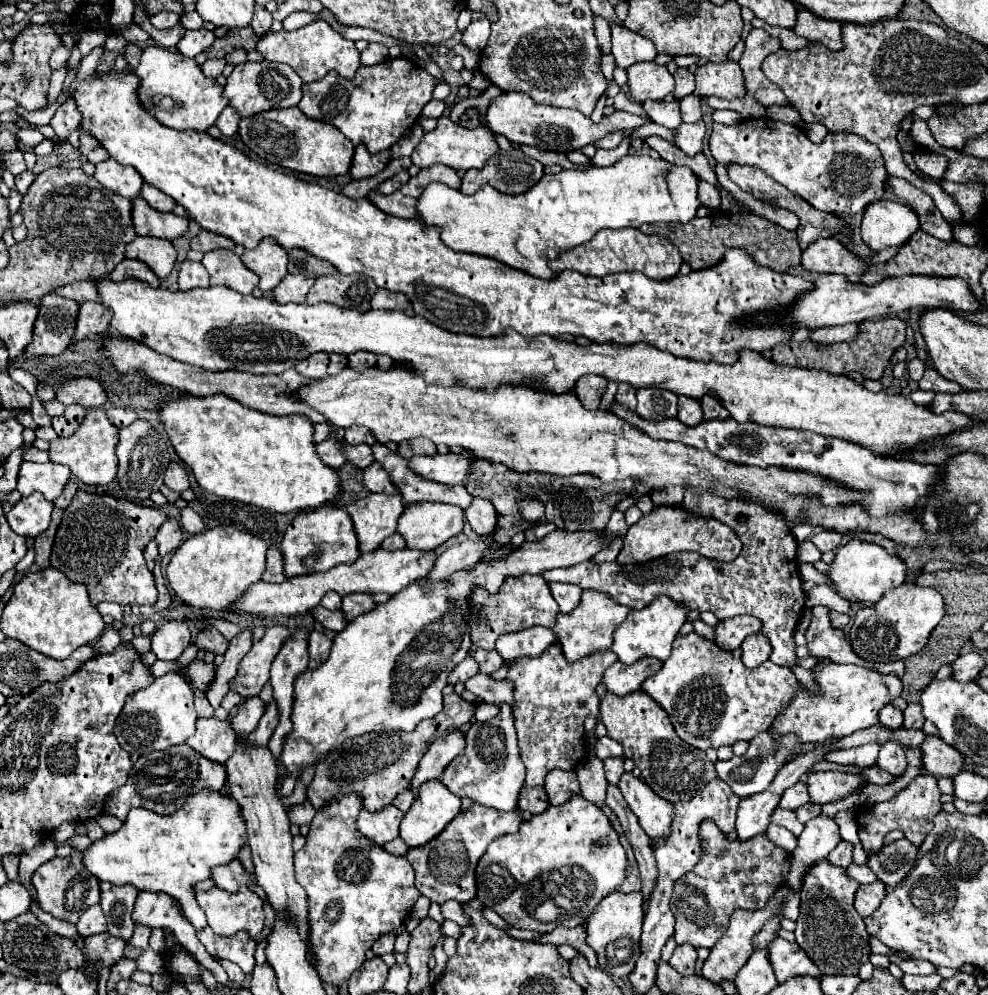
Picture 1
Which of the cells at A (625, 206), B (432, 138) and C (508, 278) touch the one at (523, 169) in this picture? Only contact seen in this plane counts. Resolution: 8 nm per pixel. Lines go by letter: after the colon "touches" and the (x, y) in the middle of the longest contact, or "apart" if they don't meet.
A: touches (498, 190)
B: touches (486, 162)
C: apart

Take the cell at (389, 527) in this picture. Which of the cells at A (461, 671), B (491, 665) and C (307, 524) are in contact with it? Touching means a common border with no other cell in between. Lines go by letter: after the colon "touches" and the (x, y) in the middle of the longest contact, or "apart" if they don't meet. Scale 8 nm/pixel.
A: apart
B: apart
C: touches (353, 528)

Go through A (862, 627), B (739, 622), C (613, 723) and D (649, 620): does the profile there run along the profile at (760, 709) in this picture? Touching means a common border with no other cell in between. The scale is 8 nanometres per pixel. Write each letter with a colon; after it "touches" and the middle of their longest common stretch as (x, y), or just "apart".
A: apart
B: touches (721, 647)
C: touches (670, 721)
D: touches (670, 650)

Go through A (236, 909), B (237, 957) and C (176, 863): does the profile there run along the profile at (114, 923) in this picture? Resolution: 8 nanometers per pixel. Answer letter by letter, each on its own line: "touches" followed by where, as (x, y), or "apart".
A: apart
B: apart
C: touches (121, 885)

